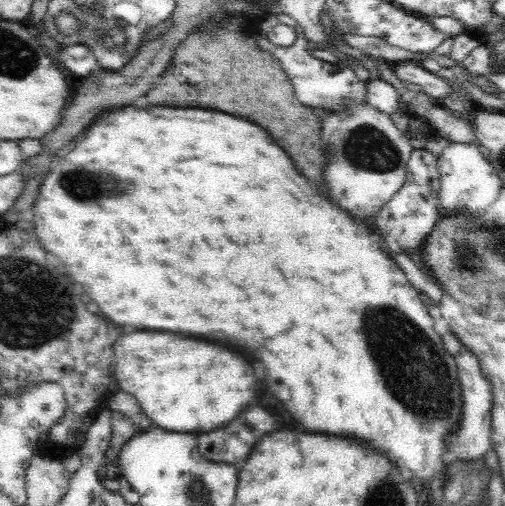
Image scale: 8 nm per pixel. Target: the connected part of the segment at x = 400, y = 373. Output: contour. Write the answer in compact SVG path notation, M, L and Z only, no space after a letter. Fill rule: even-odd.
M124 106L96 116L86 128L82 140L78 140L68 154L52 162L38 188L38 198L32 204L30 222L33 225L32 234L36 234L42 248L58 256L72 280L84 286L88 298L114 324L130 324L138 330L184 332L204 340L214 340L218 336L218 340L226 342L244 342L242 346L250 352L264 348L261 360L268 372L265 374L268 388L286 404L288 412L306 430L364 438L372 444L370 447L386 450L392 460L404 460L406 468L410 468L420 482L431 482L435 486L442 484L445 471L442 458L446 456L442 436L448 433L446 430L452 430L457 424L456 418L460 418L460 386L454 360L442 350L441 339L432 330L432 318L426 314L420 292L408 281L398 263L394 264L394 259L380 248L380 244L372 242L370 236L354 224L354 217L344 214L342 209L332 206L330 200L324 200L322 196L318 186L310 184L307 178L294 170L290 157L280 150L280 146L276 146L276 142L260 126L248 120L204 108Z

